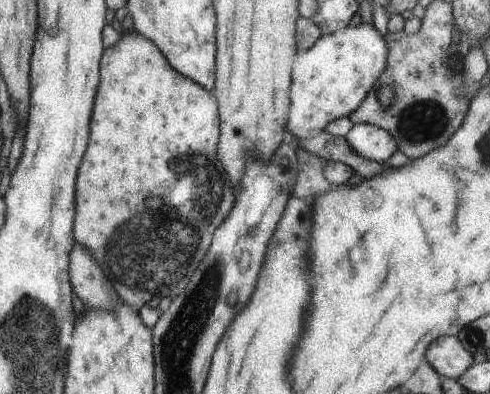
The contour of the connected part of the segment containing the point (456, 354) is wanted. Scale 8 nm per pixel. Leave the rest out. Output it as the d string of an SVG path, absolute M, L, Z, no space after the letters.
M455 336L435 338L425 352L426 361L442 378L461 378L473 366L473 355Z

